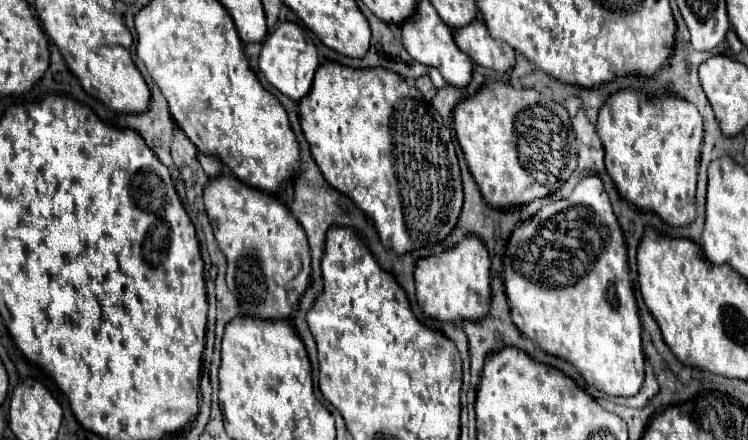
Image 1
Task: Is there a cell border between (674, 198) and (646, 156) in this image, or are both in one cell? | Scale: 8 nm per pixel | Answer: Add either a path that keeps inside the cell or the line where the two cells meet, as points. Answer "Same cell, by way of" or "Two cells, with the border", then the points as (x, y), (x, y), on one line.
Same cell, by way of (671, 192), (657, 173)

